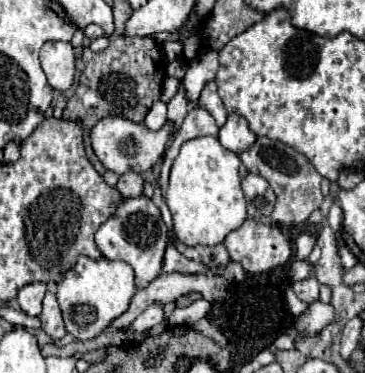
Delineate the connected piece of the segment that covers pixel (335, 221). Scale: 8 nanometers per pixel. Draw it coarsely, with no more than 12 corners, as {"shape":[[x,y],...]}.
{"shape":[[332,204],[327,219],[333,231],[341,230],[343,213]]}

